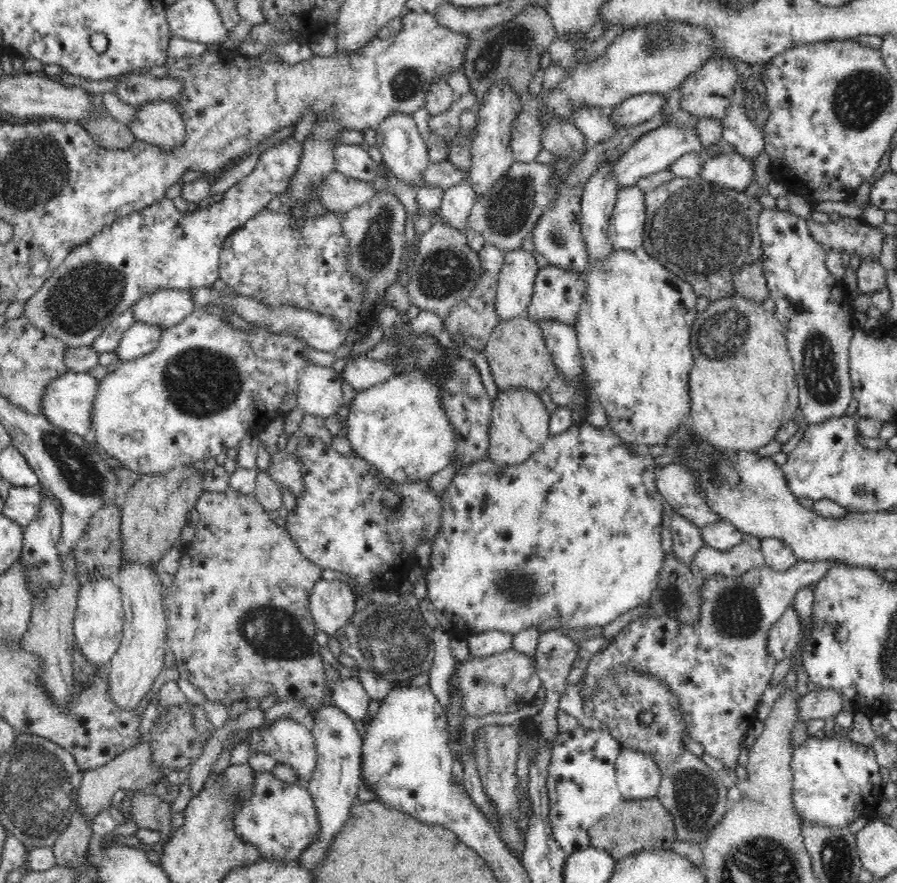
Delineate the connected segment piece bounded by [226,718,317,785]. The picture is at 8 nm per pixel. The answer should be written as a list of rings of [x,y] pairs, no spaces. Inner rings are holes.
[[[280,718],[280,720],[276,720],[276,722],[274,722],[272,726],[268,726],[268,728],[263,728],[262,725],[260,728],[252,731],[239,732],[233,740],[234,743],[226,749],[233,750],[236,743],[241,742],[244,737],[247,737],[249,752],[252,755],[259,752],[270,754],[281,766],[288,764],[292,767],[292,771],[296,773],[297,782],[303,785],[308,784],[310,776],[315,772],[315,766],[317,764],[315,740],[309,728],[306,728],[295,720]]]

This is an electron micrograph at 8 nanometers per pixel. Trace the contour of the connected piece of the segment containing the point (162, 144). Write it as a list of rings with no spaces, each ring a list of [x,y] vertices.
[[[170,100],[144,104],[132,118],[130,129],[135,140],[150,144],[162,153],[176,151],[186,136],[184,119]]]

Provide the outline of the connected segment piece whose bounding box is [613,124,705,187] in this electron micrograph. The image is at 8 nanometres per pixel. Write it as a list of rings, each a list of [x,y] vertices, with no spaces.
[[[671,124],[660,125],[650,132],[646,131],[631,145],[626,152],[620,155],[616,166],[613,168],[615,180],[622,187],[636,184],[644,176],[650,176],[652,173],[669,168],[684,154],[703,154],[705,150],[698,138],[695,127],[682,127],[681,125],[674,126]]]

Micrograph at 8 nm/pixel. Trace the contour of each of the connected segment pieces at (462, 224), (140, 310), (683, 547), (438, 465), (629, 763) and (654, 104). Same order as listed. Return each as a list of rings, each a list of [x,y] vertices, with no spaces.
[[[468,180],[447,188],[439,208],[444,224],[460,231],[466,231],[467,216],[476,202],[476,196],[477,194]]]
[[[158,290],[145,295],[132,306],[138,322],[158,325],[160,329],[182,322],[194,310],[192,290]]]
[[[678,513],[672,515],[669,530],[672,533],[676,559],[689,566],[695,560],[697,552],[705,545],[702,532],[692,521]]]
[[[412,369],[409,373],[394,374],[363,391],[358,391],[346,416],[348,432],[346,437],[351,448],[360,458],[378,469],[378,473],[395,483],[422,482],[444,470],[454,462],[454,452],[458,446],[458,431],[448,419],[442,405],[440,373],[434,369]]]
[[[622,749],[615,763],[617,785],[624,800],[656,796],[662,780],[660,767],[652,756],[634,749]]]
[[[638,94],[638,96],[630,96],[620,104],[609,108],[609,113],[611,118],[622,127],[636,126],[658,115],[664,101],[665,98],[662,95]]]

